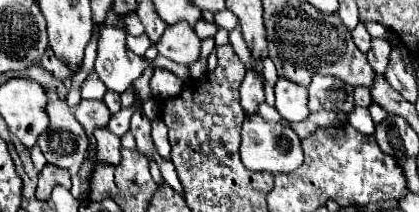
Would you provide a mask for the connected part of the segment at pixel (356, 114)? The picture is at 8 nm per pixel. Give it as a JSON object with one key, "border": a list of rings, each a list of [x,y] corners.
{"border":[[[356,106],[356,108],[348,114],[348,124],[354,126],[354,128],[358,128],[358,130],[362,130],[364,134],[374,136],[374,122],[372,122],[372,118],[370,118],[370,112],[364,110],[364,108],[360,108],[360,106]]]}

